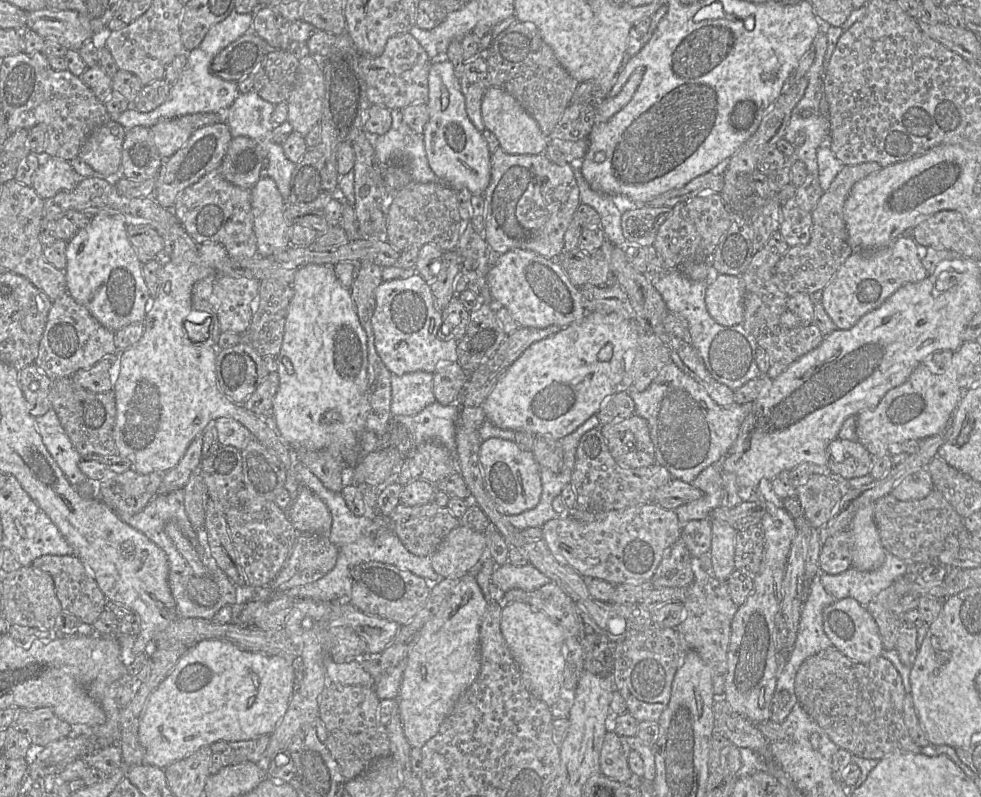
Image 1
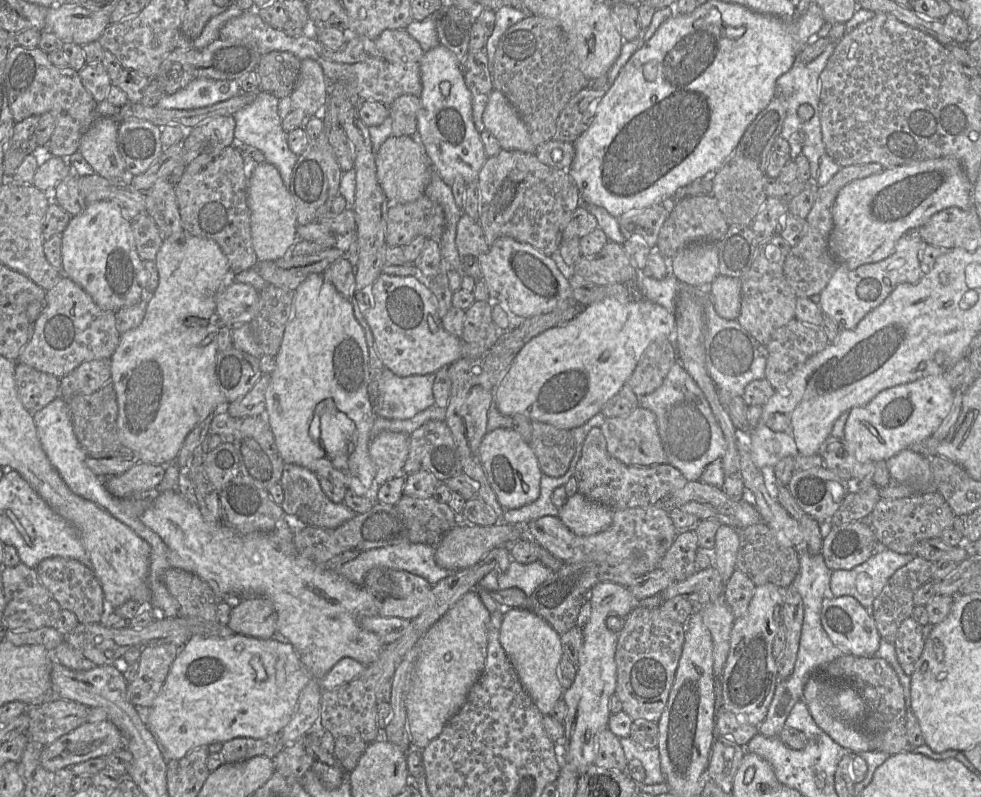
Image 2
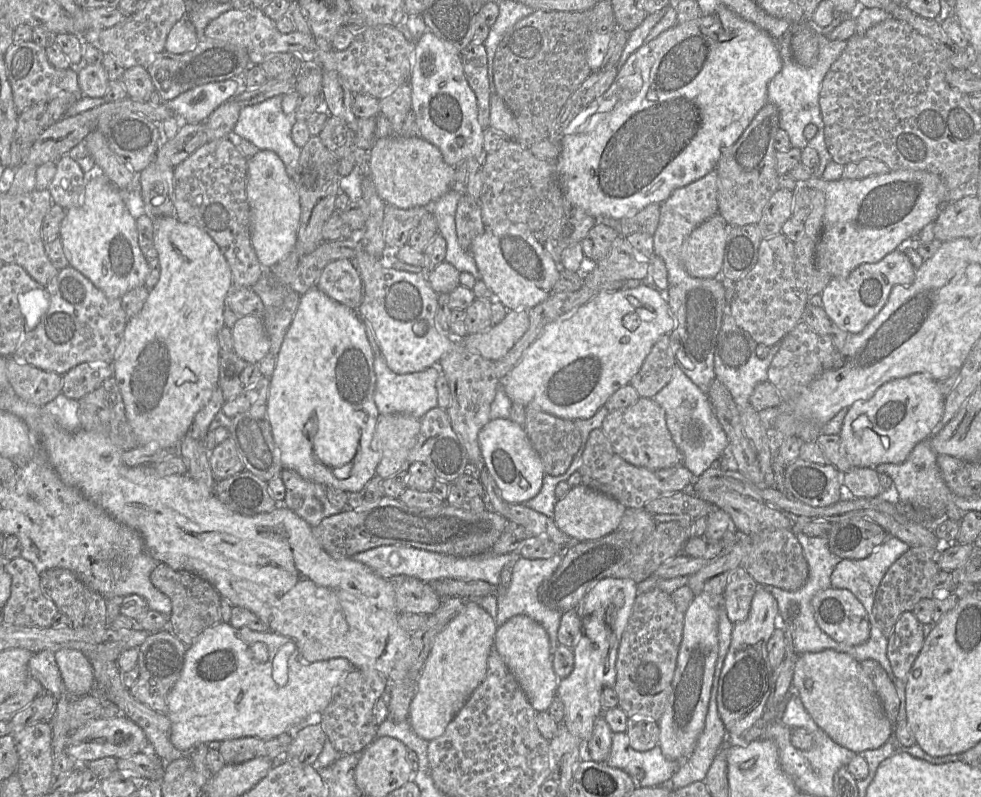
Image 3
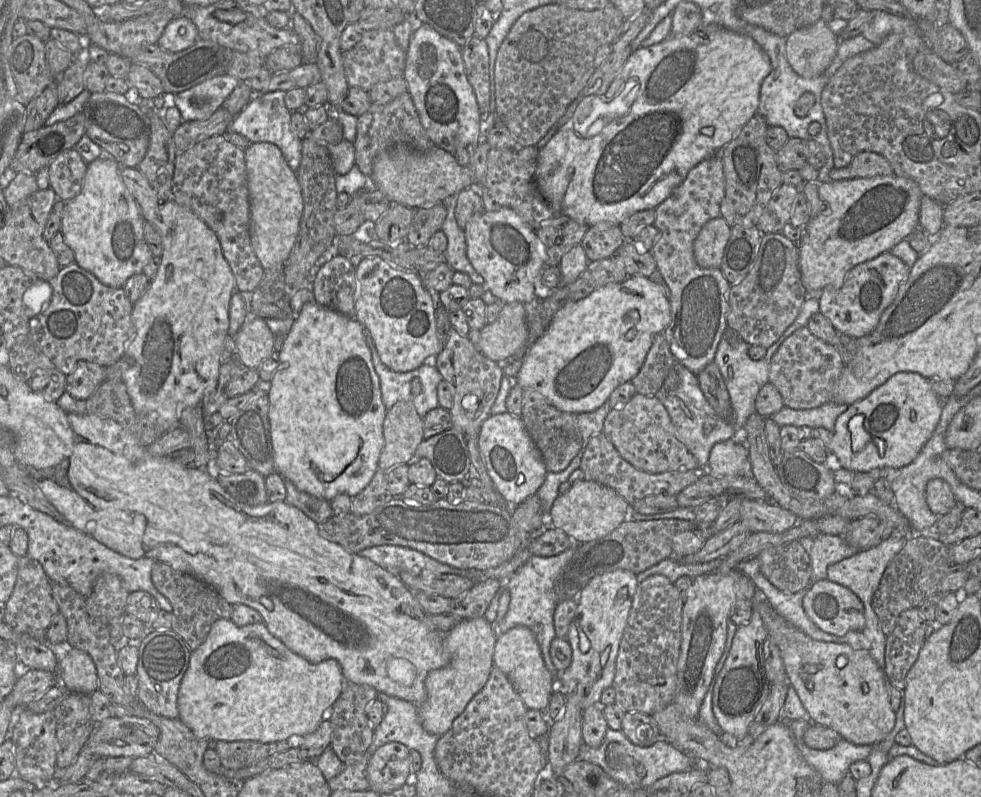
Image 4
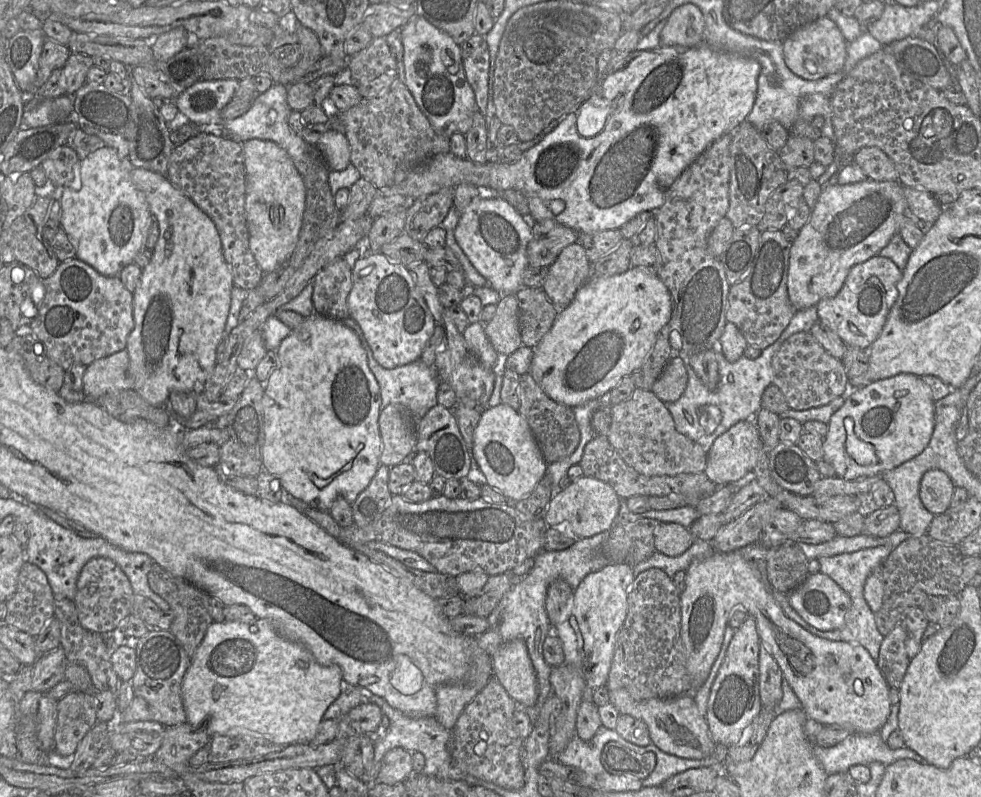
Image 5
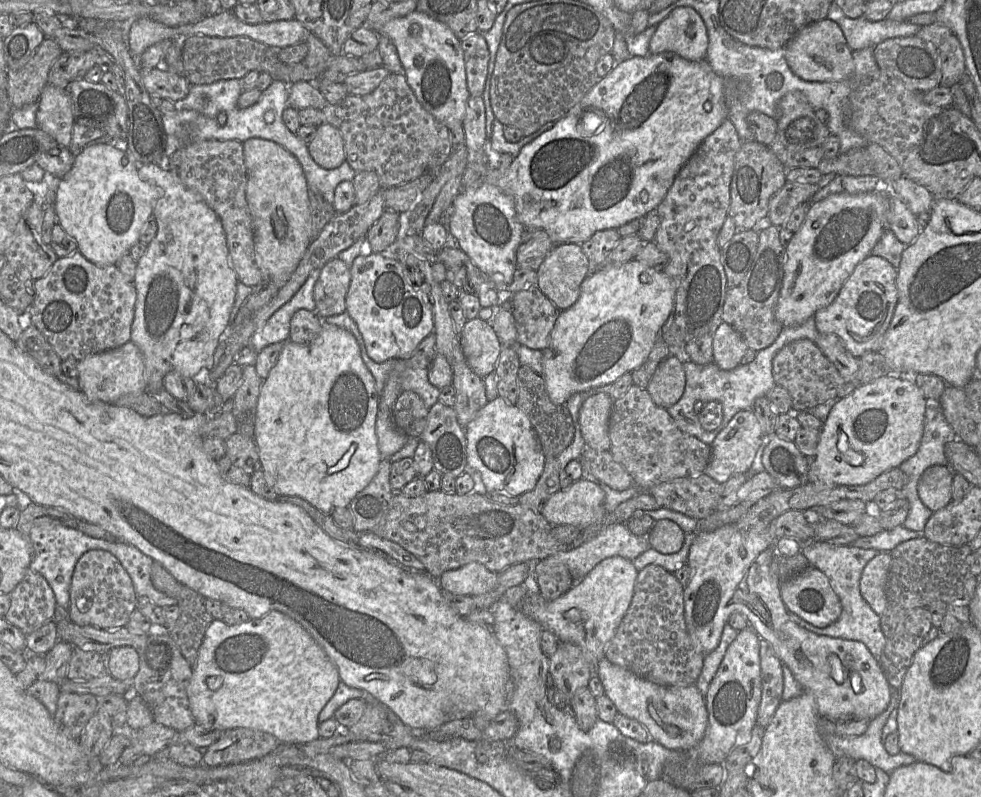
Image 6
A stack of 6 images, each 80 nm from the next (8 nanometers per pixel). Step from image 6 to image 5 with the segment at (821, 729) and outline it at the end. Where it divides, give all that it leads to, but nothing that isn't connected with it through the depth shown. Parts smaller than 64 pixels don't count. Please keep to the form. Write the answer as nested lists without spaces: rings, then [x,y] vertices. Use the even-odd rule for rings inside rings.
[[[808,718],[804,724],[804,733],[811,745],[813,754],[828,776],[834,773],[848,773],[849,768],[852,765],[870,765],[875,761],[881,762],[885,766],[888,766],[900,759],[913,759],[915,761],[918,761],[919,763],[928,764],[928,762],[924,758],[922,758],[910,748],[903,747],[895,750],[889,748],[887,744],[882,740],[880,731],[870,734],[852,732],[849,736],[847,736],[844,740],[842,740],[835,746],[820,746],[816,742],[816,737],[823,726],[824,725],[817,722],[816,720]]]

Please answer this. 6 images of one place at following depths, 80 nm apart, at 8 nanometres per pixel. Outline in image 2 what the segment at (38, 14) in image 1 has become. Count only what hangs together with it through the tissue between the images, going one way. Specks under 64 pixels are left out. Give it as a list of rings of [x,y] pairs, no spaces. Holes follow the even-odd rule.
[[[76,4],[51,6],[45,22],[45,30],[52,32],[63,43],[81,47],[98,40],[111,23],[110,15]]]

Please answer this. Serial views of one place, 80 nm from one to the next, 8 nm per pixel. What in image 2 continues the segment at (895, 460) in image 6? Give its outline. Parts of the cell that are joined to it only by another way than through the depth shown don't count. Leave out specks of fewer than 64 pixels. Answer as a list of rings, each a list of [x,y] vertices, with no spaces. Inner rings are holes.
[[[945,373],[887,388],[866,405],[849,410],[843,438],[859,462],[886,461],[913,443],[930,437],[949,414],[954,395]]]

